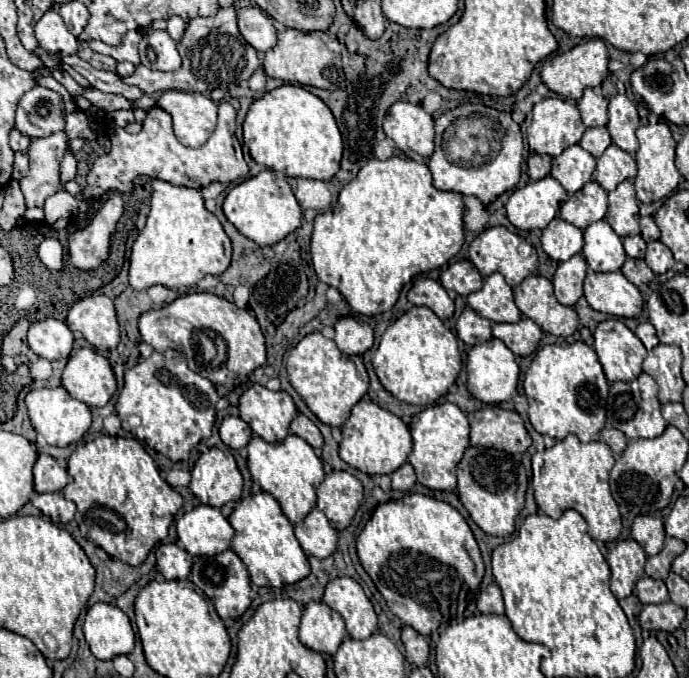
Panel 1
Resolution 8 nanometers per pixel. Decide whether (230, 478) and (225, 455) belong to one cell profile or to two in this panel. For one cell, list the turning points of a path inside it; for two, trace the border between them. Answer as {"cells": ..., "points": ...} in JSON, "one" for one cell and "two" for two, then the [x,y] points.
{"cells":"one","points":[[225,467]]}

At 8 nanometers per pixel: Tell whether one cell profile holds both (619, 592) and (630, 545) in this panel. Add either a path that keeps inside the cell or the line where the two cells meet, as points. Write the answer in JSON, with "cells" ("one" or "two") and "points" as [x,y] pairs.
{"cells":"one","points":[[633,575]]}

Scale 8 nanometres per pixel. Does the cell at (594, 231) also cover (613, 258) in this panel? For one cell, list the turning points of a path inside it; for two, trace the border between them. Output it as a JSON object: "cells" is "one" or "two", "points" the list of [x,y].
{"cells":"one","points":[[614,257]]}

